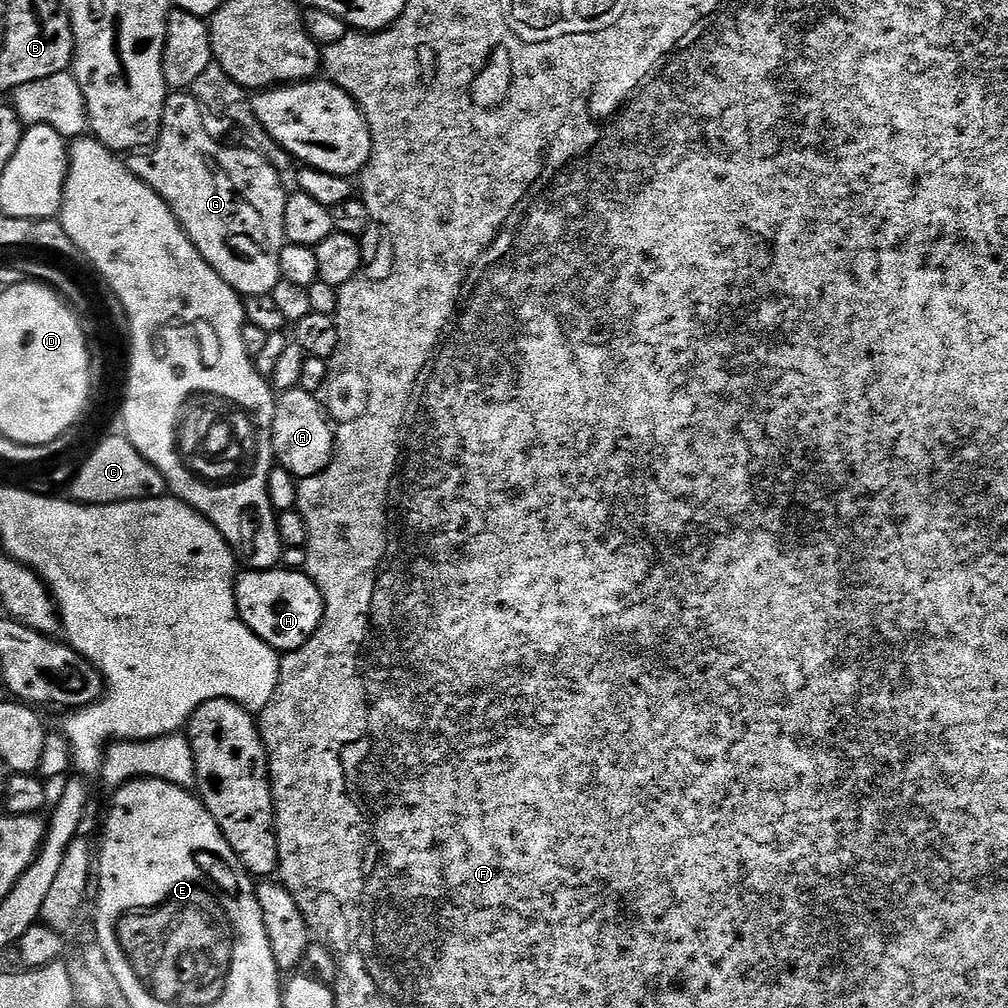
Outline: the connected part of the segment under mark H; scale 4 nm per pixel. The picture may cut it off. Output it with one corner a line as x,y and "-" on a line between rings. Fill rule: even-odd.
277,566
265,572
244,570
237,575
236,609
250,631
277,653
287,654
298,650
316,633
324,617
324,599
307,572

